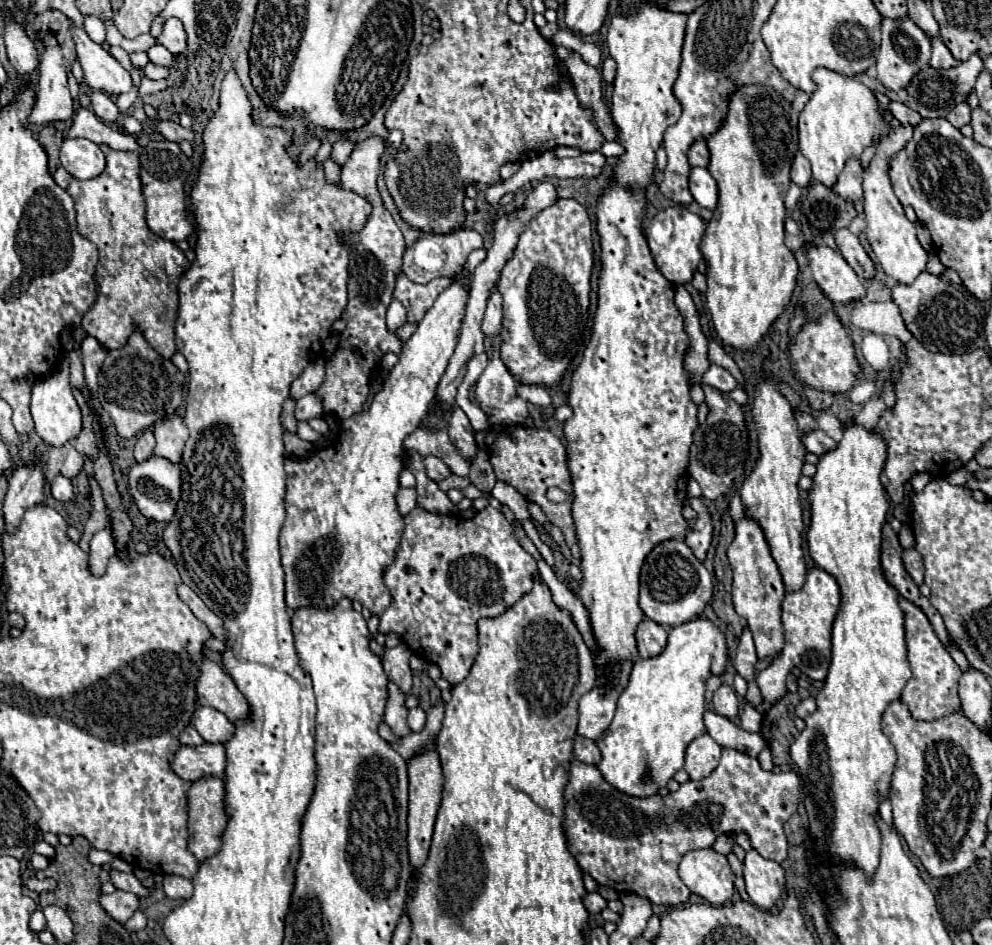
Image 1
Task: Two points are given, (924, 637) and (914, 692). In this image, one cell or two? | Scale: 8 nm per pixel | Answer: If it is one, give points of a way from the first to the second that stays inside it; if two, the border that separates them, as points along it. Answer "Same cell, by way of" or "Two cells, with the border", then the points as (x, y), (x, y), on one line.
Same cell, by way of (918, 640), (919, 693)

